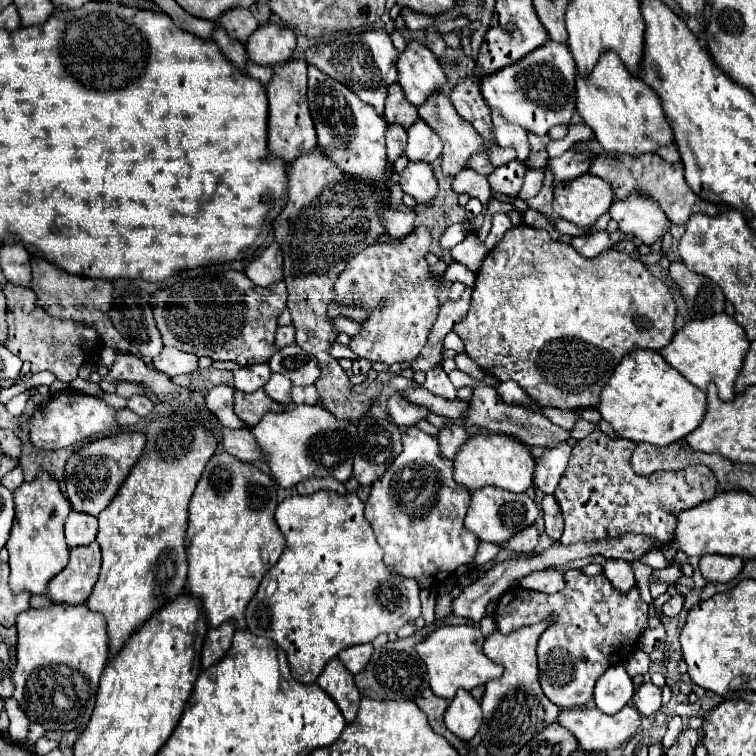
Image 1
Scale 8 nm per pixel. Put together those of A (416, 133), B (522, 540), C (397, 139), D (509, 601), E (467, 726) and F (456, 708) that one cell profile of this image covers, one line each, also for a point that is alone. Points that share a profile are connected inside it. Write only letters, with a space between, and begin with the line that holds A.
A
B
C
D
E F

